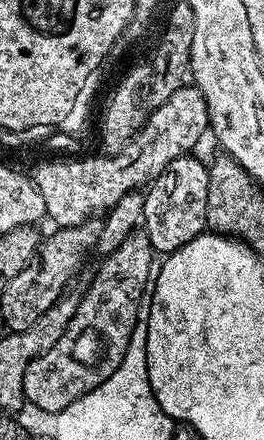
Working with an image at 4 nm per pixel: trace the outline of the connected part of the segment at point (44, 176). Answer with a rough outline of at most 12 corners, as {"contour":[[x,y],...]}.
{"contour":[[187,83],[128,148],[32,172],[61,227],[102,215],[210,129]]}

